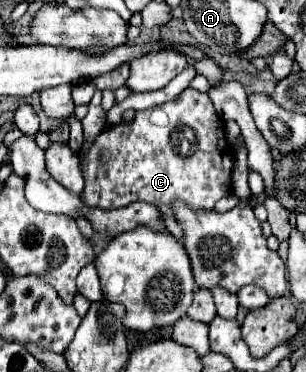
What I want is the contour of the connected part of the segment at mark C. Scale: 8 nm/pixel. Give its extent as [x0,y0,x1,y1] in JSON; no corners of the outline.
[79,89,233,211]

